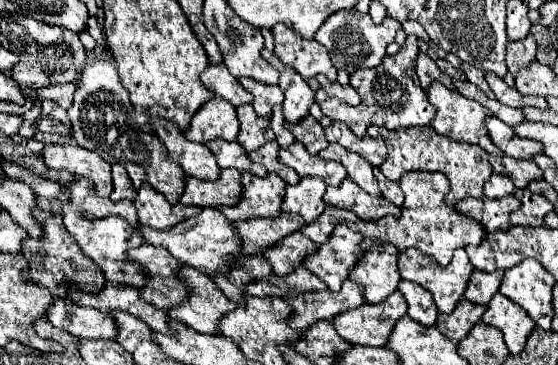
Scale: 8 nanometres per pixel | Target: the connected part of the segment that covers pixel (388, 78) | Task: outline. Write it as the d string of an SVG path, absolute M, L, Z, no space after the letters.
M416 36L406 38L404 46L394 54L386 56L378 68L370 70L358 70L350 76L350 84L356 88L358 94L362 94L360 106L348 106L342 104L336 98L328 98L322 102L322 112L330 120L344 122L356 136L366 136L366 128L370 124L386 126L386 128L404 128L404 126L428 126L434 118L434 108L428 104L424 90L418 84L416 76L416 56L418 56L418 42Z

